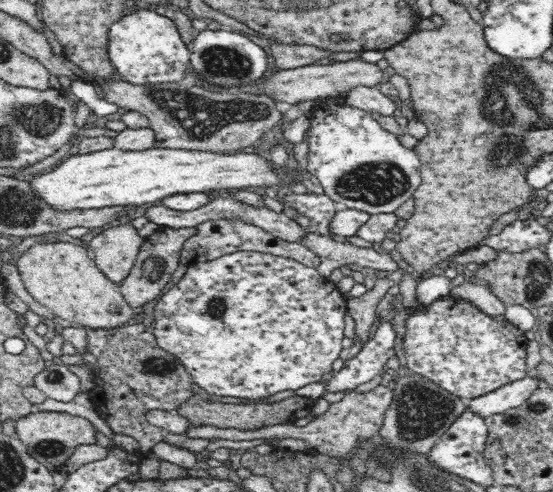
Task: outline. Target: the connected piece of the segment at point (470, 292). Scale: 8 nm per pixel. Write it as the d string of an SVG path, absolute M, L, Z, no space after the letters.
M464 282L450 291L450 296L463 299L473 304L479 311L488 317L504 316L506 307L502 304L485 285L473 285Z

